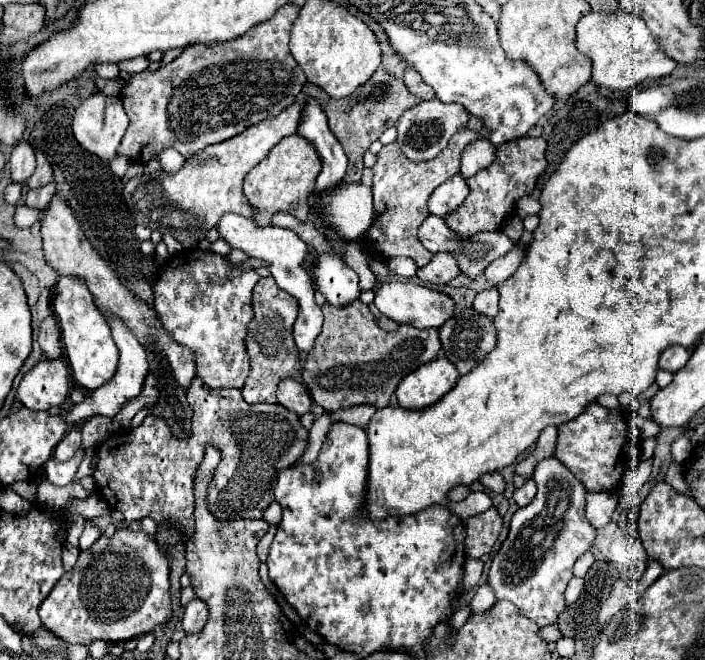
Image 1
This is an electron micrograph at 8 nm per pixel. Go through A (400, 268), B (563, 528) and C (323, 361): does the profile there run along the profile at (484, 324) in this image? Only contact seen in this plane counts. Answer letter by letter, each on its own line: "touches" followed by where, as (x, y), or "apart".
A: apart
B: apart
C: touches (439, 338)

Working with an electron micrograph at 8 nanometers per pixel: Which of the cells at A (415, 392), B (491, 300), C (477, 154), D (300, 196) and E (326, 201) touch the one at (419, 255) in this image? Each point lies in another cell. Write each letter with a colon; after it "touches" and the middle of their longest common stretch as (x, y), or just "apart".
A: apart
B: apart
C: touches (465, 147)
D: apart
E: touches (374, 211)

